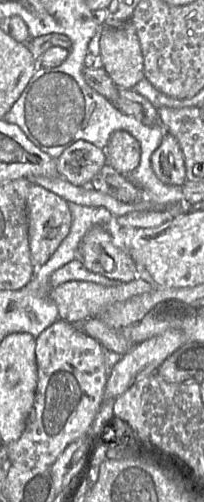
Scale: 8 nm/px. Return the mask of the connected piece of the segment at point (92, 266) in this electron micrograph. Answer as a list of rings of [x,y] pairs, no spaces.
[[[93,226],[83,237],[78,258],[87,270],[119,283],[137,278],[137,268],[129,253],[113,242],[111,227]]]

